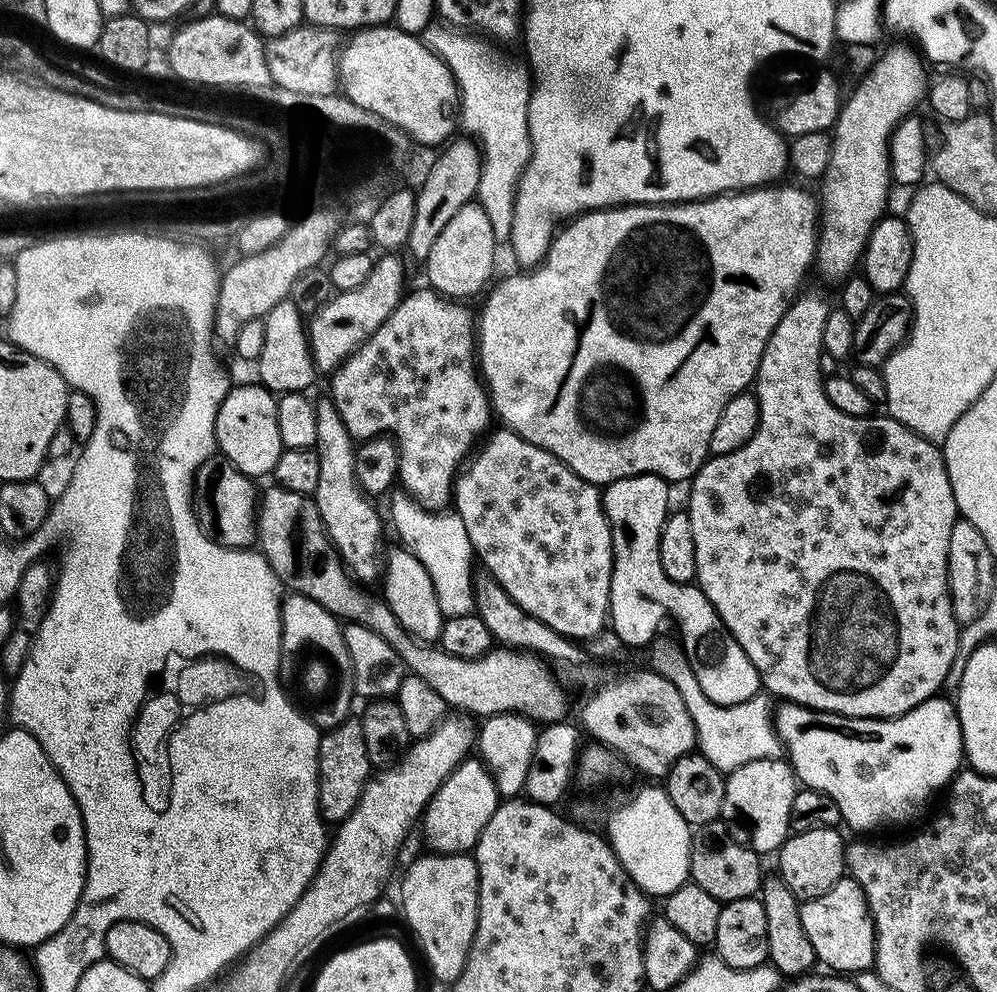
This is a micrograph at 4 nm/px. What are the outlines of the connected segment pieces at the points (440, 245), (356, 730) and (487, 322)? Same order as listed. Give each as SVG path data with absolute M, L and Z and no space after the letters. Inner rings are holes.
M479 202L462 206L462 210L458 210L450 222L446 222L442 234L438 234L438 239L430 249L426 261L427 287L453 302L464 302L467 296L476 296L480 291L483 293L489 287L488 279L496 268L496 248L498 241L490 227L490 218L486 218L486 210L482 210Z
M359 719L344 720L321 735L318 746L318 806L325 824L338 826L354 814L358 798L362 798L362 790L368 785L373 772Z
M780 182L775 186L761 186L738 192L725 192L719 196L710 196L707 200L693 200L678 204L625 204L614 208L597 208L594 212L582 212L577 218L569 219L553 235L552 244L548 248L548 253L544 255L544 259L535 268L517 271L517 276L508 276L496 289L493 287L487 293L487 296L489 295L488 301L485 302L480 316L478 312L478 371L488 389L488 398L492 402L495 415L499 419L500 416L504 419L501 420L503 427L517 432L522 438L526 438L526 442L534 442L534 446L542 446L542 450L554 454L554 458L558 458L567 468L574 470L574 474L578 474L586 482L597 486L607 486L616 480L631 476L660 476L669 482L675 482L675 480L691 481L701 464L709 459L710 434L714 434L714 426L718 423L718 418L722 418L722 410L726 410L726 402L730 402L730 398L734 398L738 393L747 392L753 387L760 359L766 350L766 342L770 338L774 326L778 326L782 314L786 314L786 310L801 291L802 285L800 283L803 282L808 267L810 269L813 267L816 258L816 237L818 225L822 219L817 197L813 193L811 196L804 188L795 188L792 184L784 183Z

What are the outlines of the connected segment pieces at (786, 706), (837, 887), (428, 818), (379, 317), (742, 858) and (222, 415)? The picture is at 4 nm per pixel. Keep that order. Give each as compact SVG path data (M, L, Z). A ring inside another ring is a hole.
M937 694L906 714L887 718L815 712L801 704L780 702L774 708L774 723L797 781L805 788L825 792L834 798L834 802L838 802L843 827L856 832L852 834L872 834L875 828L884 828L887 824L908 824L918 819L924 807L940 791L943 793L961 771L965 755L960 719L955 703L942 697Z
M846 874L841 880L834 882L834 886L830 886L830 890L826 890L826 894L818 894L818 898L803 901L800 913L802 914L802 930L806 930L806 938L810 938L810 946L814 946L817 961L828 967L825 969L836 974L855 974L867 972L875 965L876 931L868 909L868 899L864 888L858 886L858 882L851 876Z
M476 758L463 760L442 782L424 809L422 828L424 824L424 840L432 847L429 849L446 856L471 853L501 799L494 778L488 773L488 767Z
M396 254L381 256L384 257L373 263L370 278L366 278L362 286L354 290L336 292L331 299L319 305L312 312L316 313L307 321L308 349L312 351L312 360L316 364L317 373L335 372L347 356L354 354L354 350L358 350L358 346L362 346L362 342L366 342L366 338L370 338L370 334L374 334L374 330L378 330L378 326L382 326L382 322L390 318L390 314L404 298L406 287L404 288L403 262L396 257L399 256Z
M723 819L715 820L709 824L701 824L692 833L692 849L690 850L691 883L702 886L710 898L727 902L756 896L762 888L762 875L760 876L761 853L747 843L739 844L728 833Z
M259 382L229 387L216 415L216 447L227 463L253 478L267 477L284 452L282 434L278 430L277 393Z

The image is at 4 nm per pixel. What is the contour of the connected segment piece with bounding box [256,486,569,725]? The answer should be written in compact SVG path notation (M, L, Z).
M279 486L271 487L265 492L263 489L258 500L256 544L260 555L272 567L272 573L279 578L285 589L300 592L306 598L314 598L314 602L326 606L326 610L330 610L330 614L334 614L341 621L361 624L374 630L374 634L380 635L381 638L386 638L386 642L390 642L390 646L398 650L398 658L402 658L405 669L411 675L422 678L422 682L427 682L444 699L449 709L459 710L476 718L497 716L503 712L518 712L521 716L526 716L529 720L539 722L541 725L553 724L569 715L567 694L560 689L559 682L544 669L545 661L536 653L496 646L485 656L479 656L476 660L467 660L450 654L439 646L429 646L425 641L411 636L398 622L398 618L394 618L390 606L385 604L379 595L371 596L370 593L363 592L360 589L363 587L344 567L344 561L337 554L327 530L324 529L315 499L312 496L294 494L294 490L286 490Z

